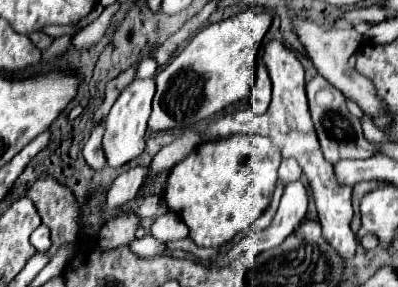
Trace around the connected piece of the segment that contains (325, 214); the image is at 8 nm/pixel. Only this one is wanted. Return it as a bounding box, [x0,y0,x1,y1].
[202,40,357,260]

